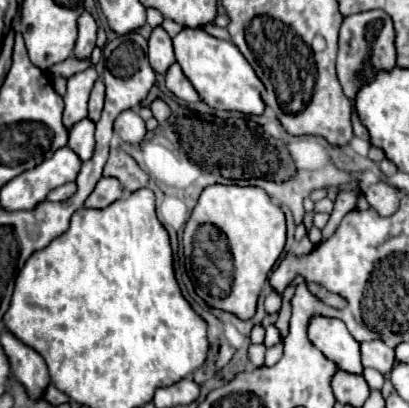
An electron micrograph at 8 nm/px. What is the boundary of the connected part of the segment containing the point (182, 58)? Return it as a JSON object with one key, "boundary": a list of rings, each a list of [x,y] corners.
{"boundary":[[[184,28],[180,34],[172,38],[172,42],[176,52],[176,62],[182,66],[182,72],[210,108],[243,114],[264,114],[266,108],[262,100],[264,84],[258,80],[248,60],[240,54],[240,50],[232,42],[218,40],[200,28],[196,30]]]}

